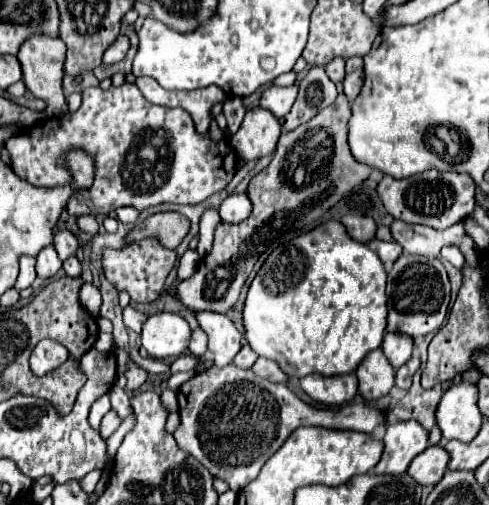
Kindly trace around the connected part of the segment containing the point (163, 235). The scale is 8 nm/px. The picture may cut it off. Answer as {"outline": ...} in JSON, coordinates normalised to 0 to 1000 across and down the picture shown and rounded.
{"outline":[[[323,420],[303,428],[294,440],[278,444],[278,451],[262,467],[262,483],[286,471],[319,467],[339,491],[364,491],[380,463],[389,459],[389,436],[368,420]]]}

